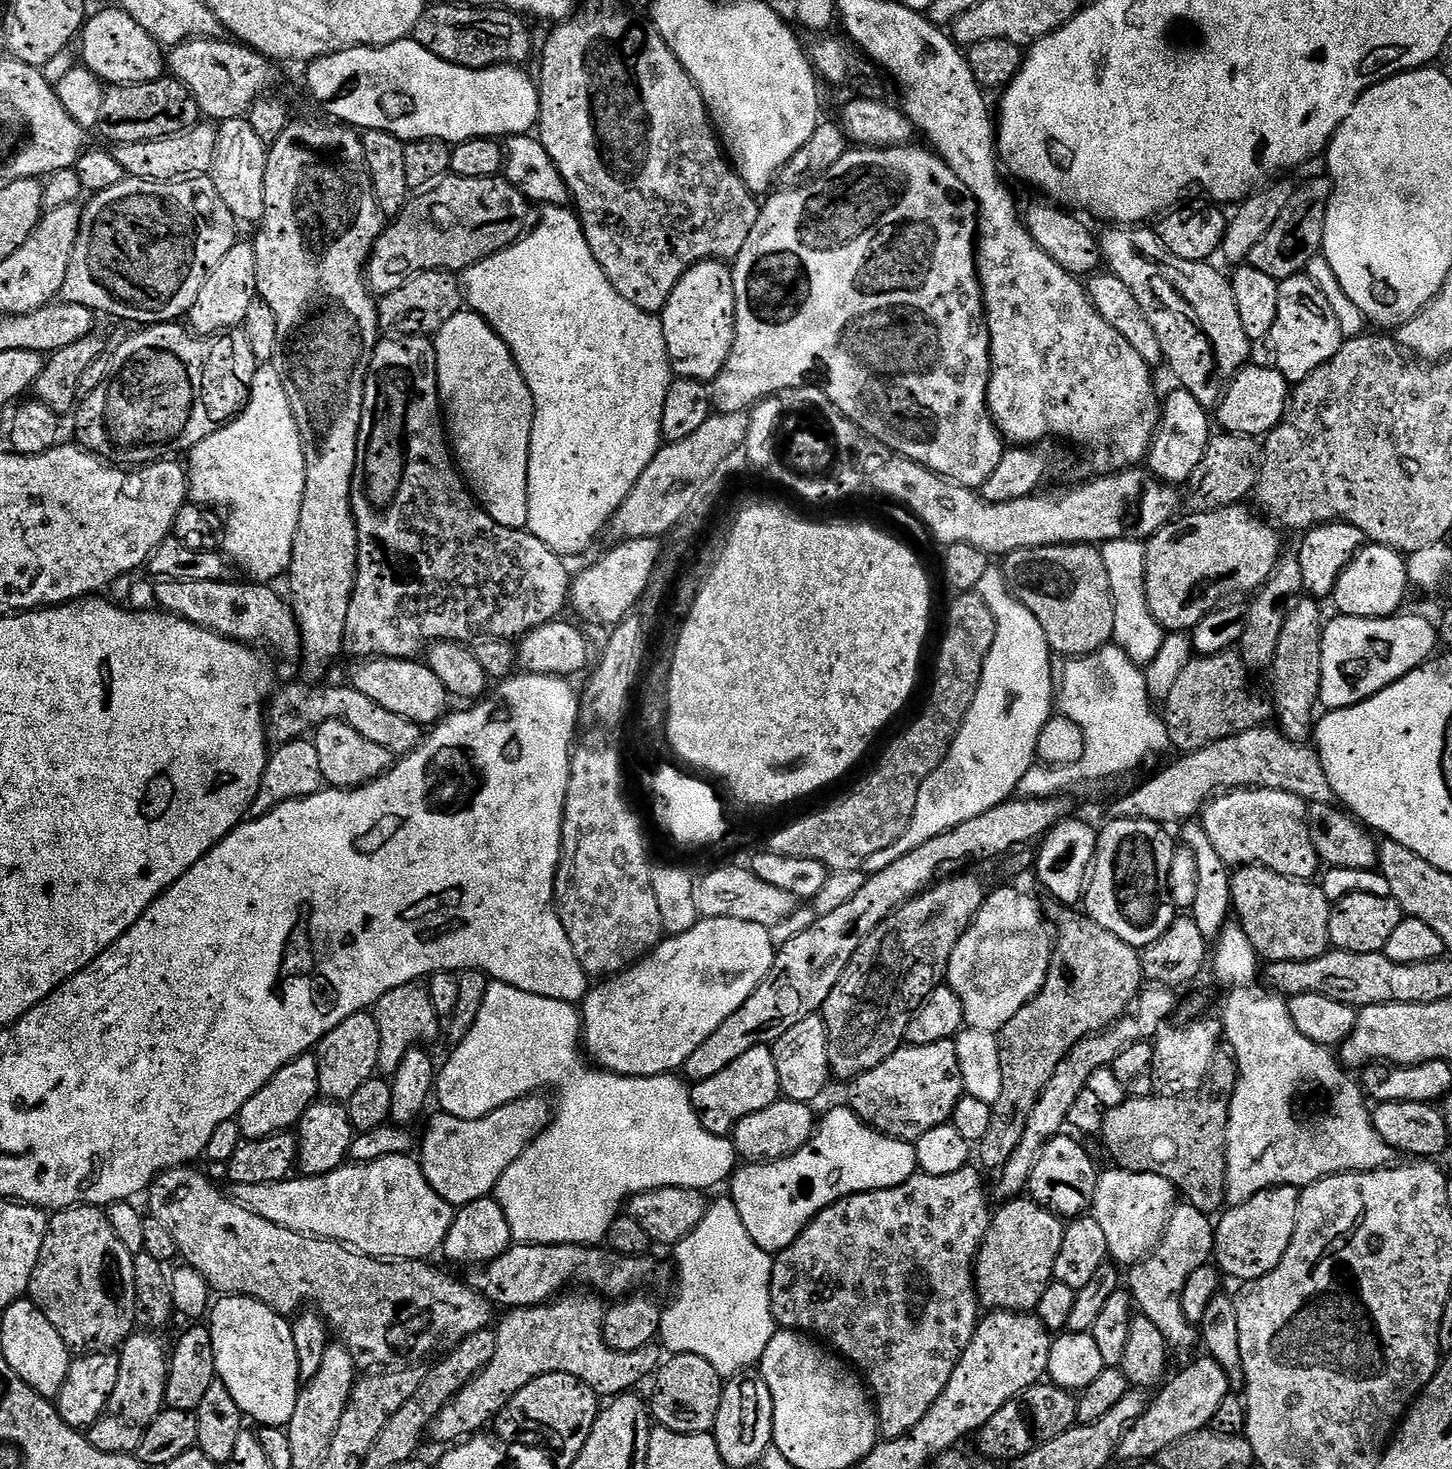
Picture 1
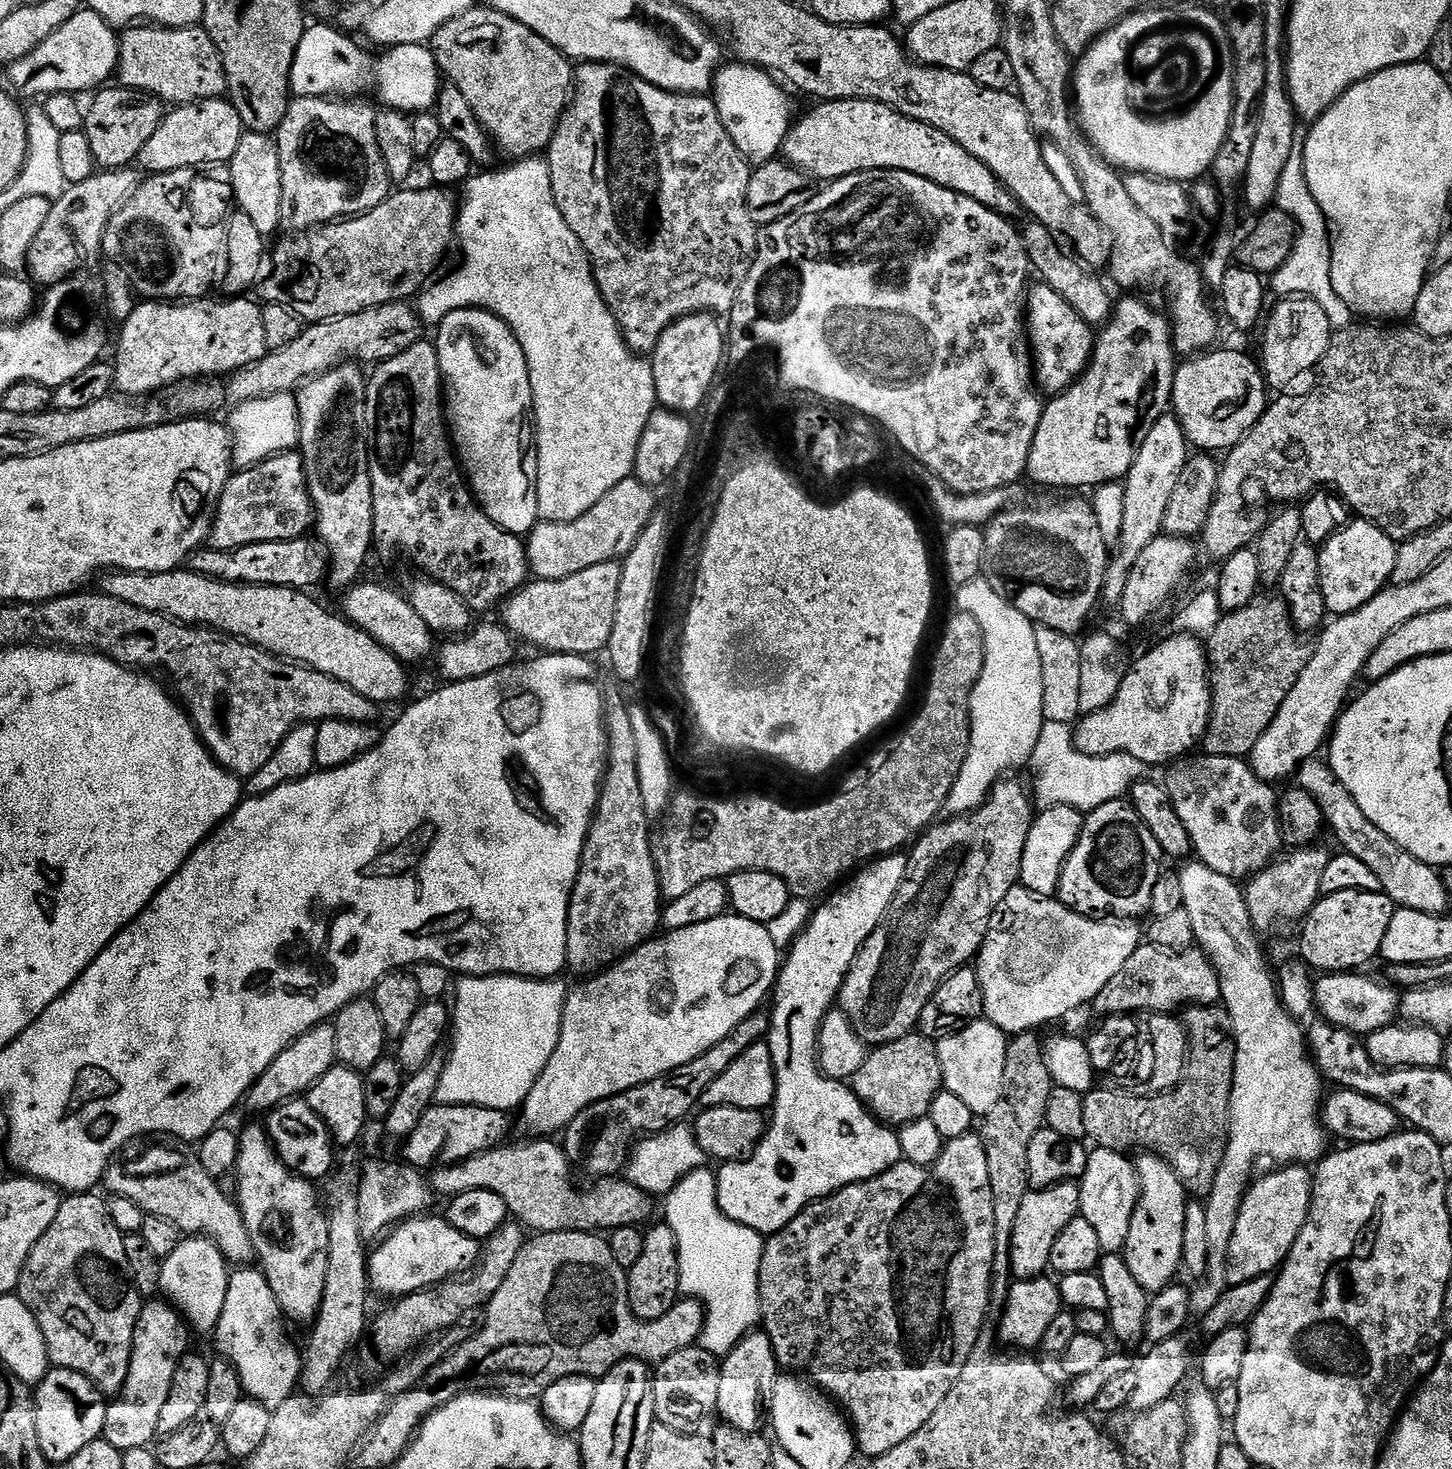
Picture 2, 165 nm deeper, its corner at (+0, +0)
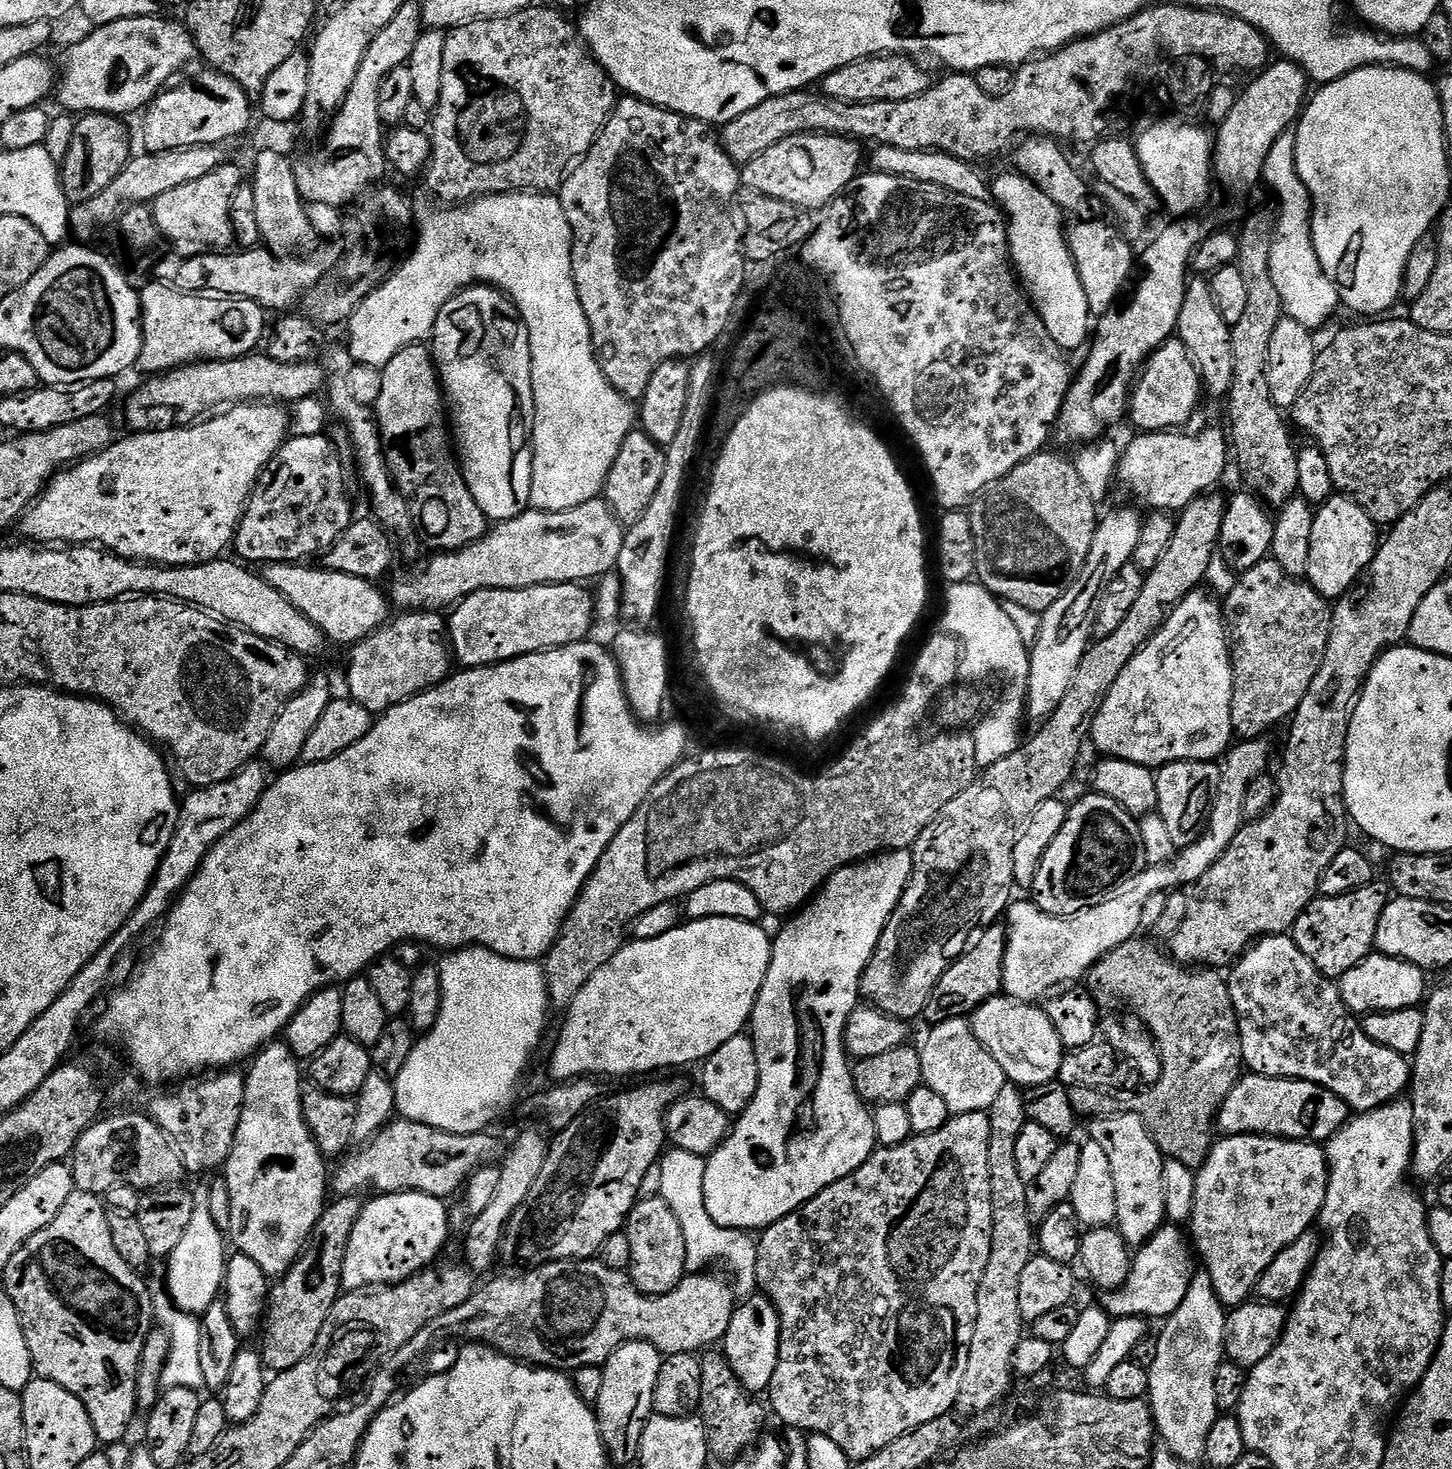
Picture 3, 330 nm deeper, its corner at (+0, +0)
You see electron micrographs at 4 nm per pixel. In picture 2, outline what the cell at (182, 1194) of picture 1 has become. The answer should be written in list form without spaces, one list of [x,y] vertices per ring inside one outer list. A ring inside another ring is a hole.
[[[136,1142],[124,1145],[116,1158],[108,1163],[102,1181],[103,1191],[130,1198],[130,1202],[137,1204],[147,1215],[166,1218],[166,1222],[178,1226],[182,1234],[211,1240],[229,1265],[251,1265],[254,1253],[239,1203],[222,1194],[216,1185],[217,1177],[206,1174],[195,1151],[183,1152],[175,1148],[180,1147],[175,1143],[160,1143],[164,1144],[152,1144],[149,1148],[139,1148],[141,1145]]]

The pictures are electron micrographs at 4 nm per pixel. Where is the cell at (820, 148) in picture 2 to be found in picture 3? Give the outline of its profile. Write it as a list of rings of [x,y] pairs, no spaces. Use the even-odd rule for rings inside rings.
[[[816,133],[791,136],[778,146],[770,146],[766,154],[758,154],[740,168],[740,182],[749,193],[778,198],[801,210],[827,209],[844,193],[848,183],[861,171],[861,145],[847,136],[818,136]]]

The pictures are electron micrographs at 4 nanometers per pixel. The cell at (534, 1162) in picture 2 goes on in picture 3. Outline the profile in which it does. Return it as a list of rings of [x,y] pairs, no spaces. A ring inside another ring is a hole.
[[[396,1118],[388,1127],[376,1133],[371,1140],[363,1145],[364,1148],[353,1160],[344,1158],[339,1161],[340,1169],[333,1171],[330,1176],[330,1188],[337,1197],[354,1196],[363,1193],[363,1188],[373,1188],[376,1194],[385,1192],[421,1192],[441,1198],[449,1198],[465,1187],[466,1181],[472,1173],[480,1168],[495,1165],[505,1155],[505,1145],[500,1145],[496,1136],[488,1136],[487,1131],[476,1132],[472,1136],[458,1136],[419,1124],[413,1120]]]

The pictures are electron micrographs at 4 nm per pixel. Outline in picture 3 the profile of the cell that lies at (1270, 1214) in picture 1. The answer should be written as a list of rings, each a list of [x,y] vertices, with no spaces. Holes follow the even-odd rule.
[[[1225,1136],[1213,1143],[1209,1156],[1196,1172],[1190,1240],[1225,1309],[1245,1303],[1255,1293],[1256,1283],[1270,1262],[1317,1223],[1327,1190],[1328,1157],[1319,1143],[1282,1140],[1279,1136]]]

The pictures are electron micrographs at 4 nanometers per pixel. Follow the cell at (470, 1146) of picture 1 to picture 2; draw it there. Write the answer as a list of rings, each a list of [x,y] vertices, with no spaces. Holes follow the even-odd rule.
[[[725,914],[713,920],[698,922],[694,926],[674,928],[664,934],[668,936],[660,934],[653,939],[646,940],[623,958],[616,960],[611,966],[580,982],[577,988],[573,987],[567,998],[564,999],[564,1013],[560,1023],[558,1046],[552,1057],[546,1062],[544,1073],[534,1082],[530,1094],[523,1102],[522,1111],[519,1113],[519,1115],[521,1114],[520,1124],[528,1131],[525,1133],[532,1138],[555,1137],[557,1134],[563,1133],[564,1129],[568,1127],[568,1123],[579,1112],[586,1110],[586,1106],[622,1094],[631,1088],[640,1088],[646,1082],[659,1076],[665,1076],[667,1072],[678,1066],[686,1066],[686,1062],[694,1062],[694,1058],[706,1054],[706,1050],[710,1050],[710,1046],[718,1046],[718,1042],[722,1042],[722,1038],[729,1036],[746,1017],[753,1015],[759,1009],[756,1007],[763,1002],[764,995],[766,995],[766,1000],[769,993],[773,991],[782,963],[782,952],[776,949],[776,940],[768,931],[769,929],[765,925],[735,914]]]

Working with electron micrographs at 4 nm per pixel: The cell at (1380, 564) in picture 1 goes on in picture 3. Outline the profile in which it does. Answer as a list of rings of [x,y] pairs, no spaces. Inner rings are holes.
[[[1333,494],[1325,504],[1315,509],[1312,517],[1307,583],[1329,602],[1347,597],[1356,579],[1371,569],[1378,547],[1376,531],[1376,521],[1370,518],[1361,504],[1356,503],[1351,496]]]

